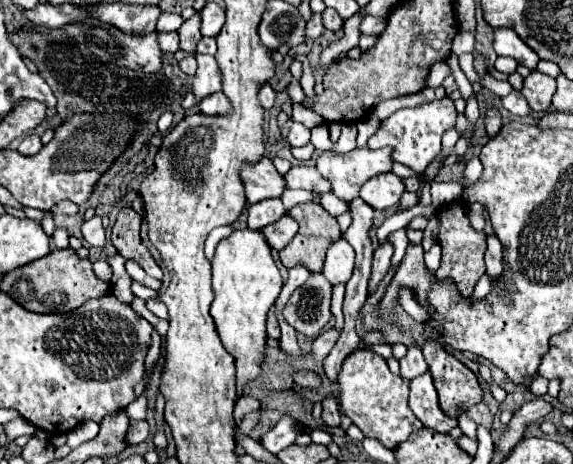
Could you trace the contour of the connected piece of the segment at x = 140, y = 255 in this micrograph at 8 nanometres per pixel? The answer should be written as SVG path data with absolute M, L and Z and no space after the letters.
M123 207L117 215L115 225L113 225L111 239L113 239L119 255L123 255L125 259L137 261L147 271L147 275L161 279L163 271L153 261L147 247L141 243L139 231L141 231L141 215L137 215L131 207Z

